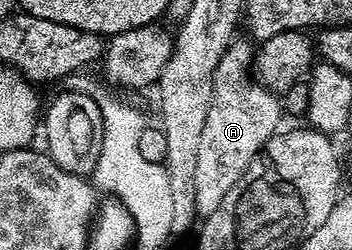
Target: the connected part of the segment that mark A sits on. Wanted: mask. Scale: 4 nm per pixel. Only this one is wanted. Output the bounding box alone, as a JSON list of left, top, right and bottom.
[195,39,283,218]

